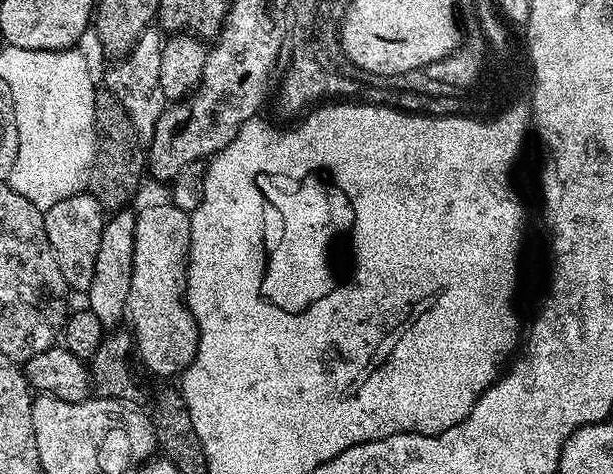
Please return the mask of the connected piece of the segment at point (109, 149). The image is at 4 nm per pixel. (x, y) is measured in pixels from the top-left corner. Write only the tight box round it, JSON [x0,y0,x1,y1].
[85,91,147,211]

